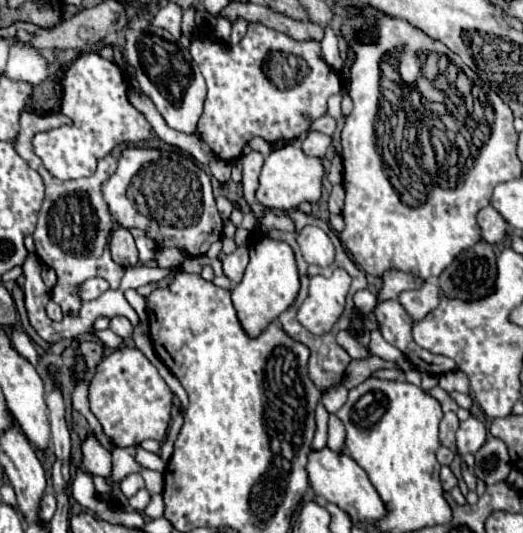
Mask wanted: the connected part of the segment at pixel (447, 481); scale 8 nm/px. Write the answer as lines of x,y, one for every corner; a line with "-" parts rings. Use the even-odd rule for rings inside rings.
442,467
442,469
440,469
440,483
442,483
442,489
444,489
444,491
450,491
452,487
458,485
458,481
456,481
454,473
450,471
450,467

